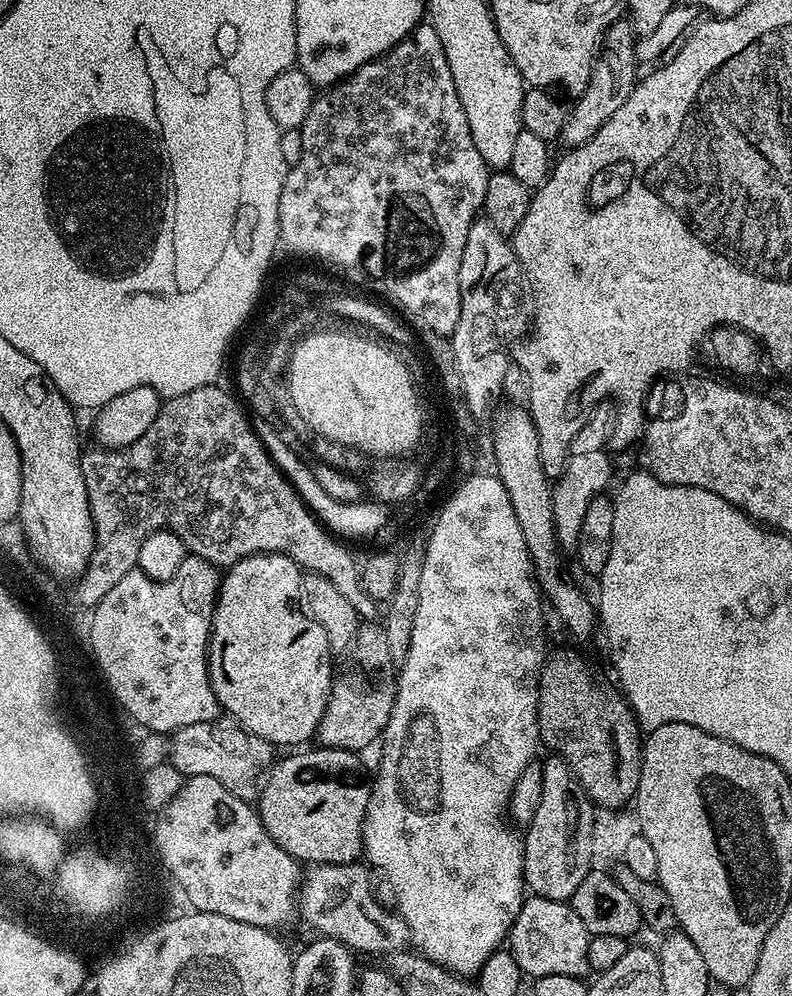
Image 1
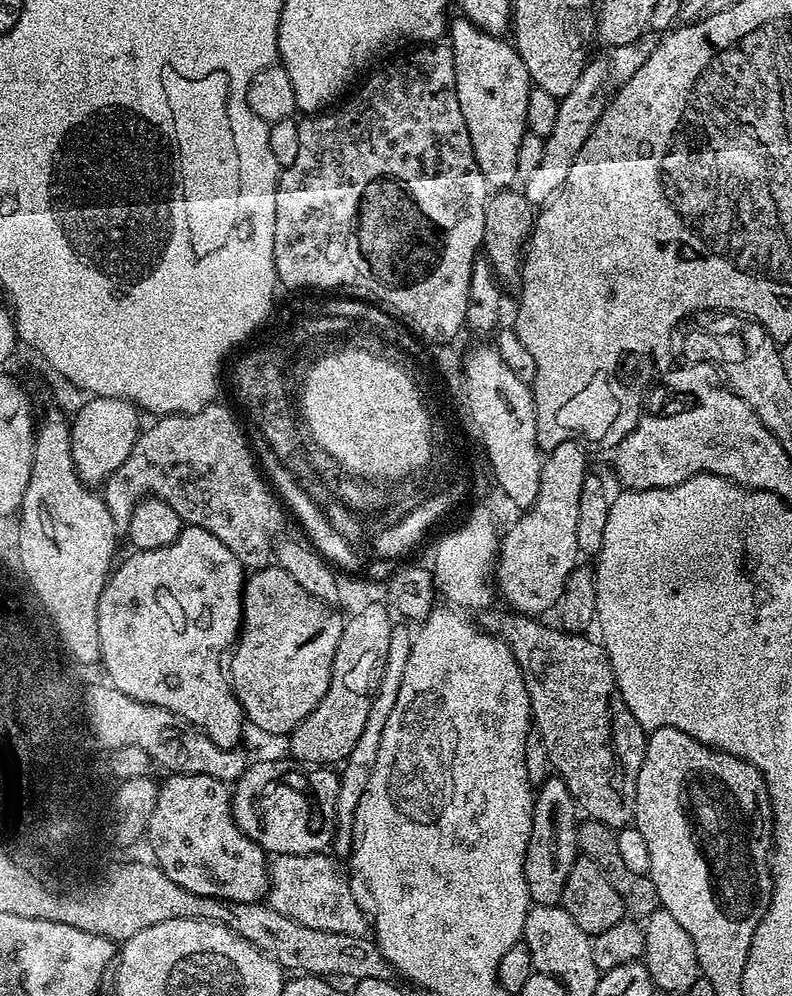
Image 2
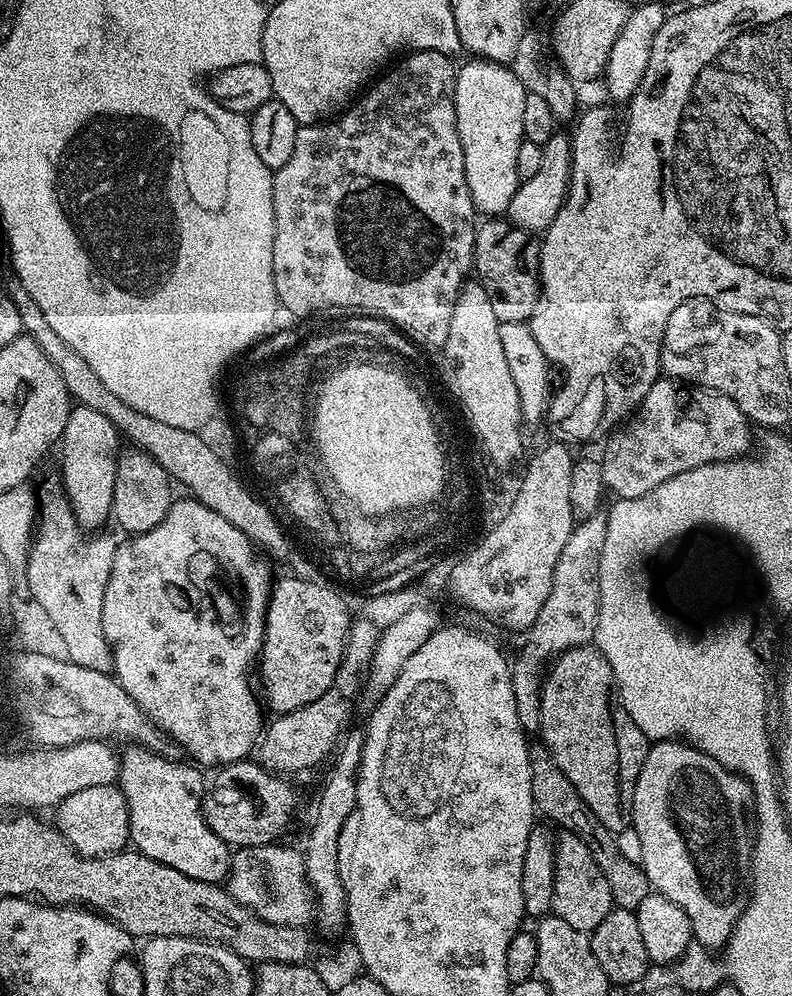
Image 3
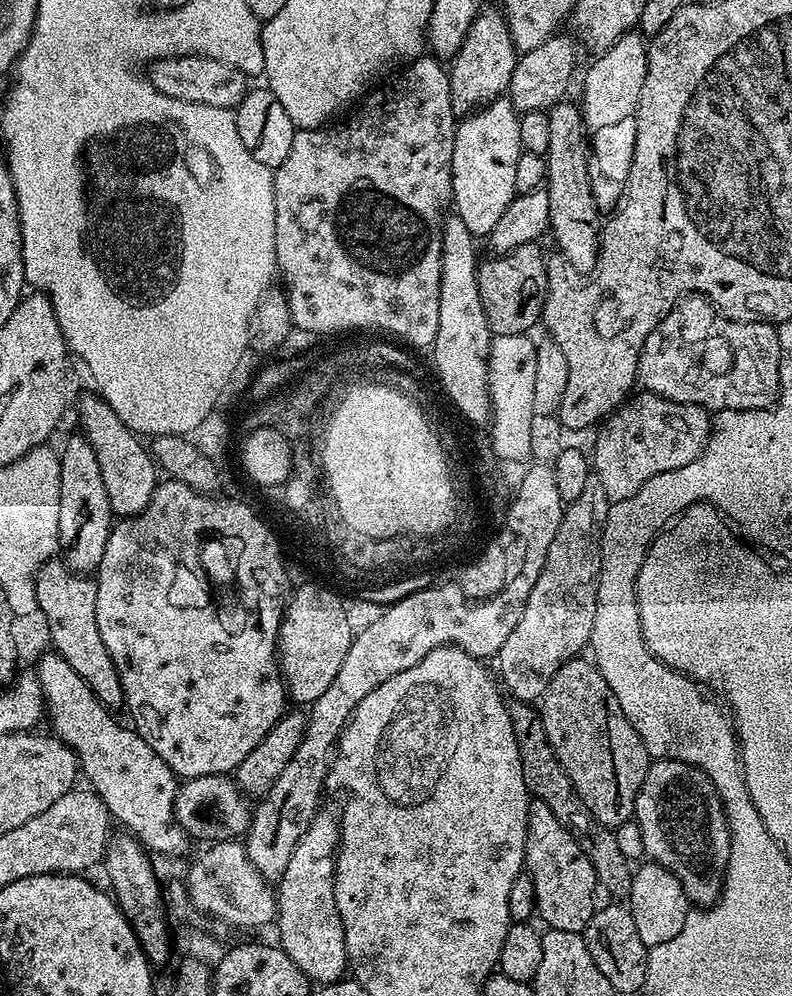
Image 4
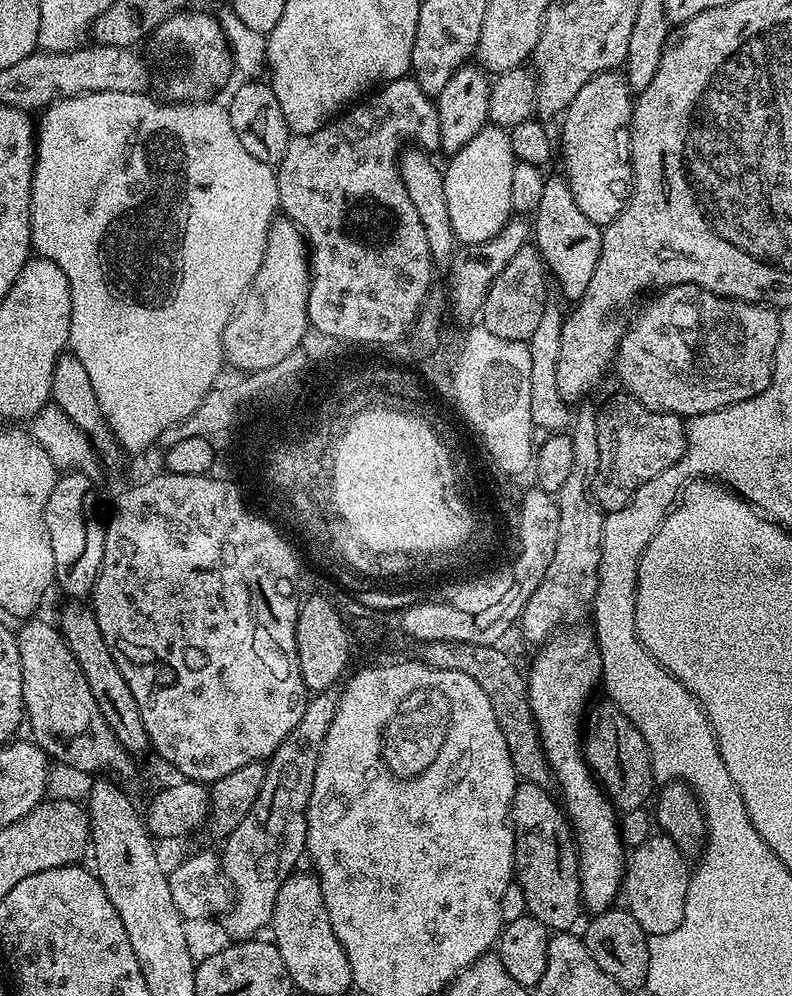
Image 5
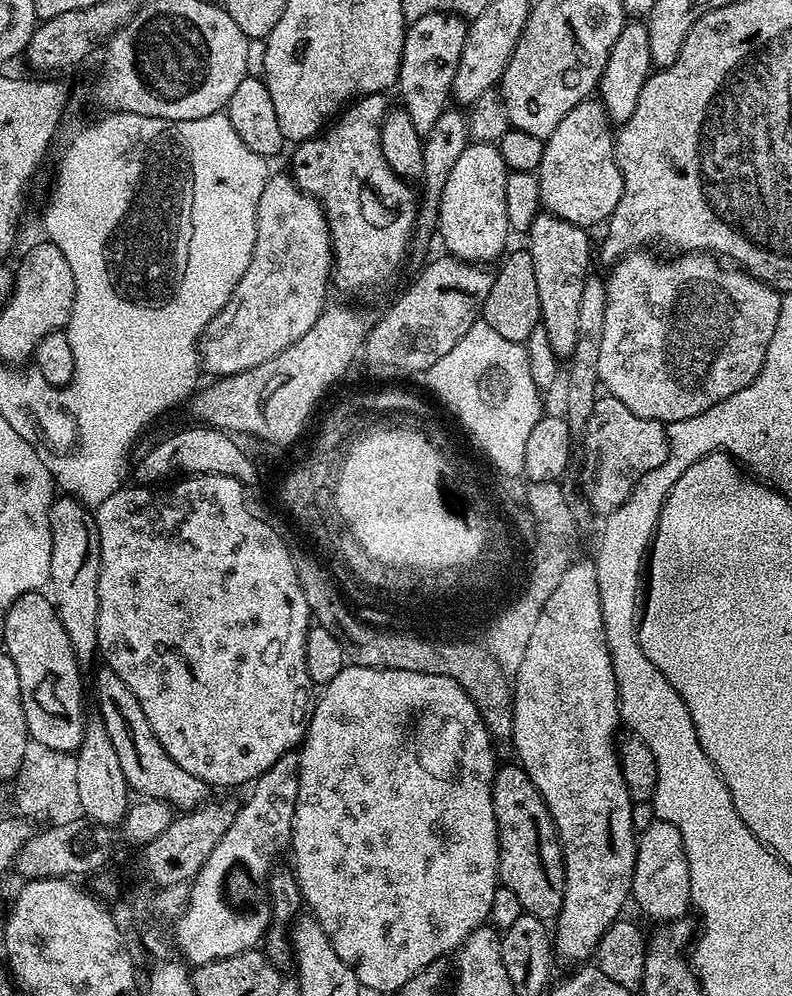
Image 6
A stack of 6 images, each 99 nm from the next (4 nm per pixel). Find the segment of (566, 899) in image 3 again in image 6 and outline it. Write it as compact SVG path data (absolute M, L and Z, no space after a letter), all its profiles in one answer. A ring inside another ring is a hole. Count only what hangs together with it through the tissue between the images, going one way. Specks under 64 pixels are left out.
M501 763L497 767L492 783L494 818L498 822L500 835L500 884L518 896L527 915L552 922L562 910L566 886L562 846L550 810L542 794L538 794L538 786L530 782L519 763L511 763Z

